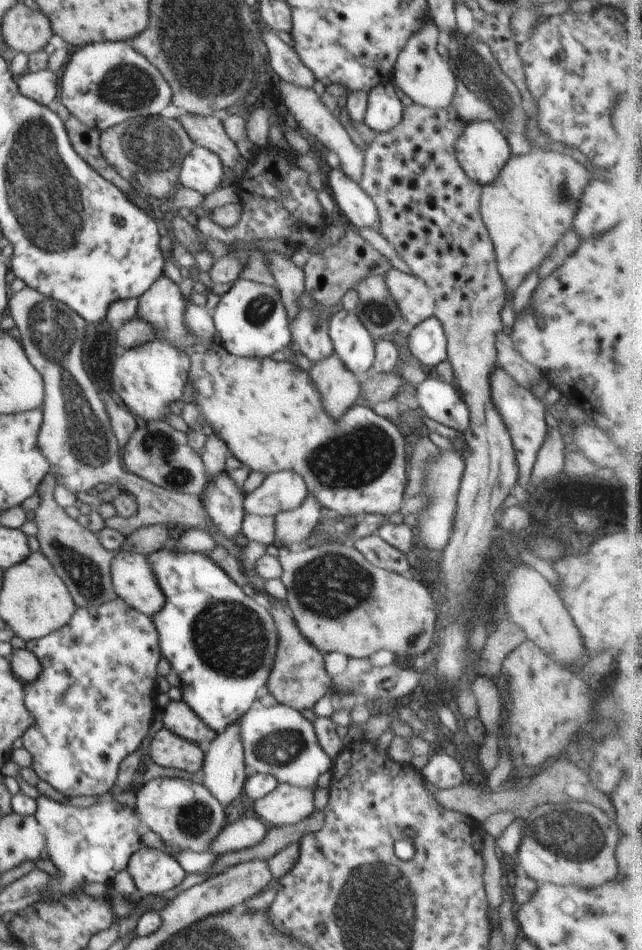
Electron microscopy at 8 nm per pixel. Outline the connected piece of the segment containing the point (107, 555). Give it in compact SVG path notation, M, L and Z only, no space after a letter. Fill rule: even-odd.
M44 478L38 488L40 506L34 511L34 522L38 526L36 537L41 553L48 558L58 577L66 584L77 608L100 606L108 600L114 600L117 595L112 583L111 568L112 560L120 550L106 550L98 535L66 514L54 499L55 482L56 480Z

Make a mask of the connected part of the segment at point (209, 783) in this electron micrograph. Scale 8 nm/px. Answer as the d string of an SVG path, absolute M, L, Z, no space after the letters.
M238 721L217 735L203 759L203 784L227 808L242 794L246 783L245 750L240 740Z

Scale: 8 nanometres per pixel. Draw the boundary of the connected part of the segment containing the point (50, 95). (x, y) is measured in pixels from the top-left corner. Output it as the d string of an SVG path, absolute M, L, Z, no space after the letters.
M50 69L40 70L39 72L28 72L23 76L16 78L16 85L20 94L53 108L52 102L56 97L58 80L55 72Z

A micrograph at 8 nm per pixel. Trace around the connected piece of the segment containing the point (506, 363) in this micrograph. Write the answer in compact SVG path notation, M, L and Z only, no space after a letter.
M508 330L498 332L495 343L497 351L497 368L502 368L508 376L514 378L516 384L532 391L532 386L544 376L540 370L534 369L528 360L516 350L516 344L512 342L512 336Z

